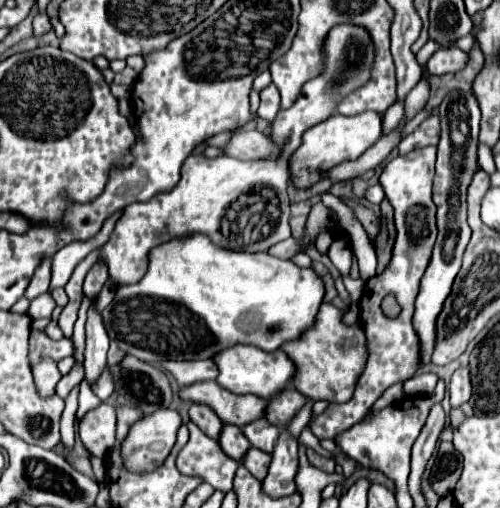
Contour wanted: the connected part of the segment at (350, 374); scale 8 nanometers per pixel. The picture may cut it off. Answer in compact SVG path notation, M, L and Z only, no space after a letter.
M323 301L315 325L311 325L311 329L307 329L299 341L289 341L283 345L283 351L295 365L295 377L291 383L305 397L315 401L325 399L329 403L345 403L353 395L355 383L367 361L367 339L361 325L343 325L345 312L337 309L333 303Z

